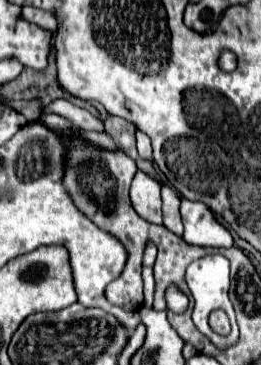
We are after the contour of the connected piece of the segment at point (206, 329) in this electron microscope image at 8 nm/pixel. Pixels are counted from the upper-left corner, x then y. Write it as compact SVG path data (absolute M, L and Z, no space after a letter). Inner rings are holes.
M209 255L209 257L201 257L197 261L193 261L189 267L187 267L187 285L189 285L189 291L195 299L195 309L193 309L193 323L197 325L197 329L207 335L217 347L229 347L237 341L239 337L239 329L237 329L237 323L235 323L235 311L233 311L233 305L227 297L227 291L229 291L229 263L223 255ZM215 309L223 309L231 321L231 333L229 335L219 335L211 329L209 325L209 315L211 311Z

